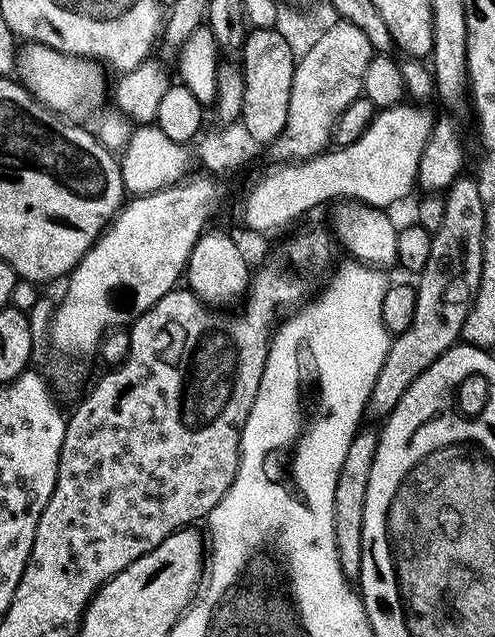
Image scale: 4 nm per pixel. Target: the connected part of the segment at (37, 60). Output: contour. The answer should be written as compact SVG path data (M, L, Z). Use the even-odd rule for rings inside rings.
M25 43L18 52L19 79L25 88L51 112L64 118L80 118L76 116L88 116L92 111L96 112L104 104L104 95L109 95L110 84L104 81L105 69L97 61L85 60L83 56L65 56L64 53L48 48L44 44Z

